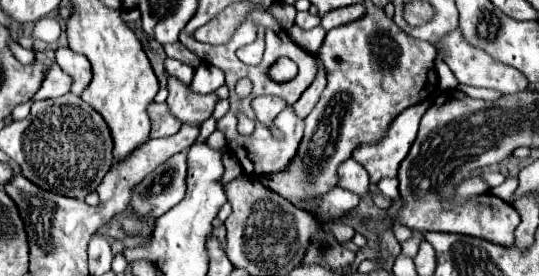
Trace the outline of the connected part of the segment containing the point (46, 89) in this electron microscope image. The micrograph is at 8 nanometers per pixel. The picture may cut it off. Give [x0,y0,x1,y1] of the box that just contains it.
[34,62,72,100]

